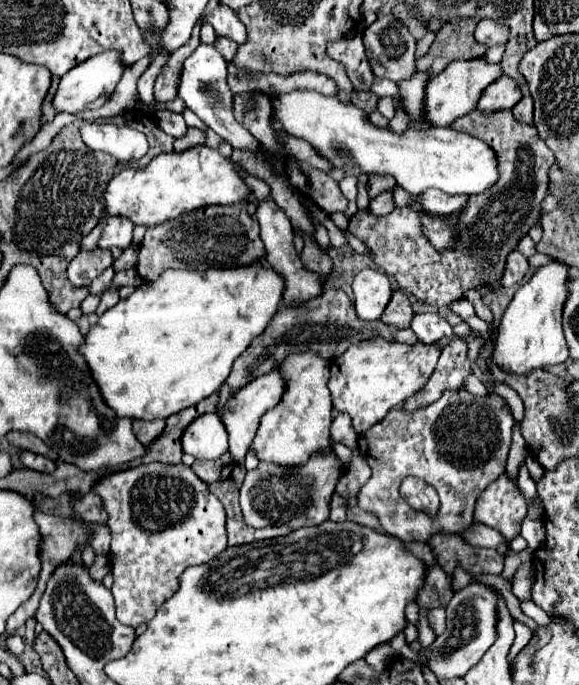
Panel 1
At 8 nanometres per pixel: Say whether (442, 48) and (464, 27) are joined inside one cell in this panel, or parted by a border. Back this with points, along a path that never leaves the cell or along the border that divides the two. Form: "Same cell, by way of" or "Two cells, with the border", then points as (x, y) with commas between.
Same cell, by way of (458, 44)

